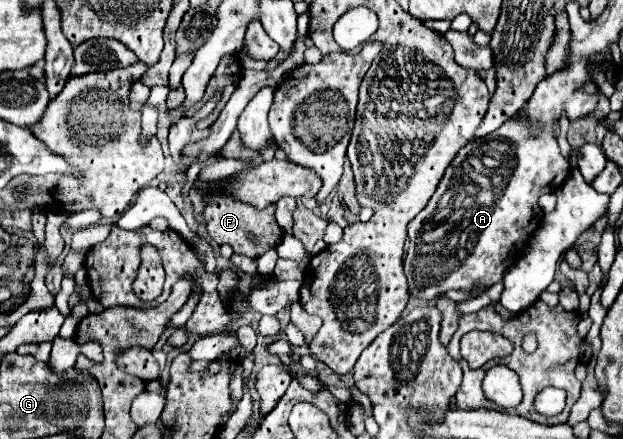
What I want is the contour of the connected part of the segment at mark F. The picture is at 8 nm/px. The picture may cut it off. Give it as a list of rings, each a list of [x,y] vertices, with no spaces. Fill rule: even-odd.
[[[214,196],[204,208],[204,218],[206,230],[216,244],[230,244],[236,254],[244,254],[248,258],[258,258],[282,242],[282,228],[274,218],[274,206],[256,210],[230,196]],[[248,234],[254,234],[254,238],[248,238]]]

